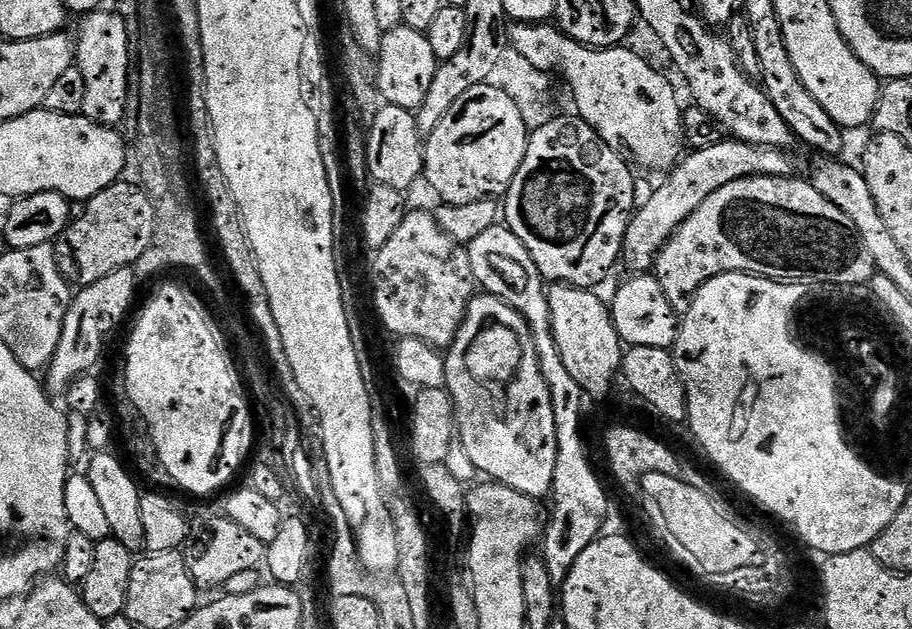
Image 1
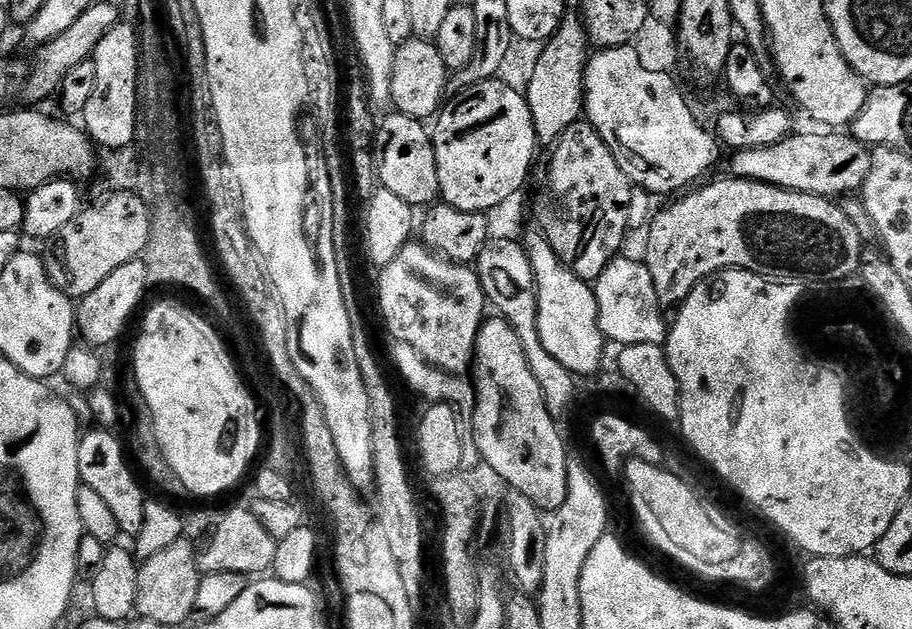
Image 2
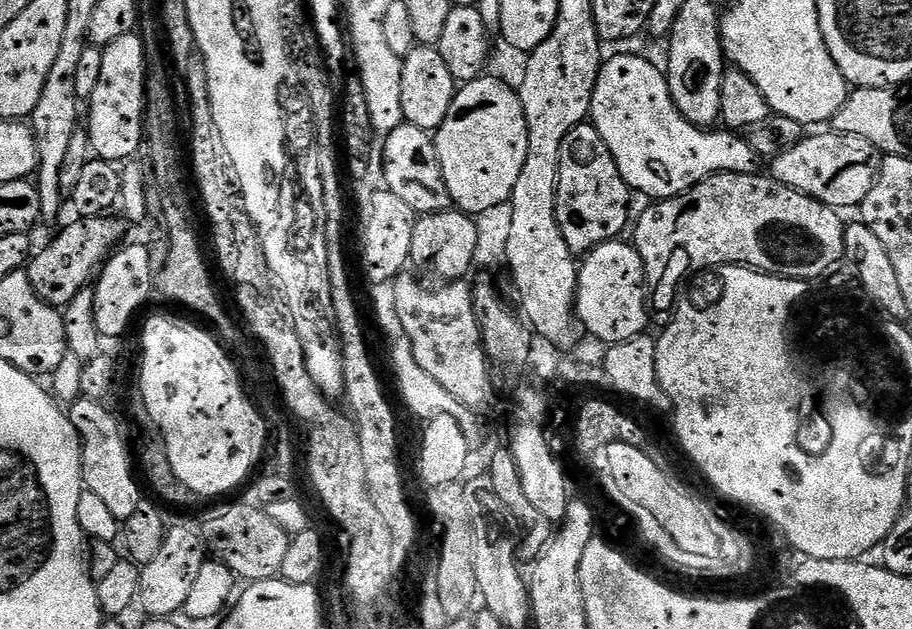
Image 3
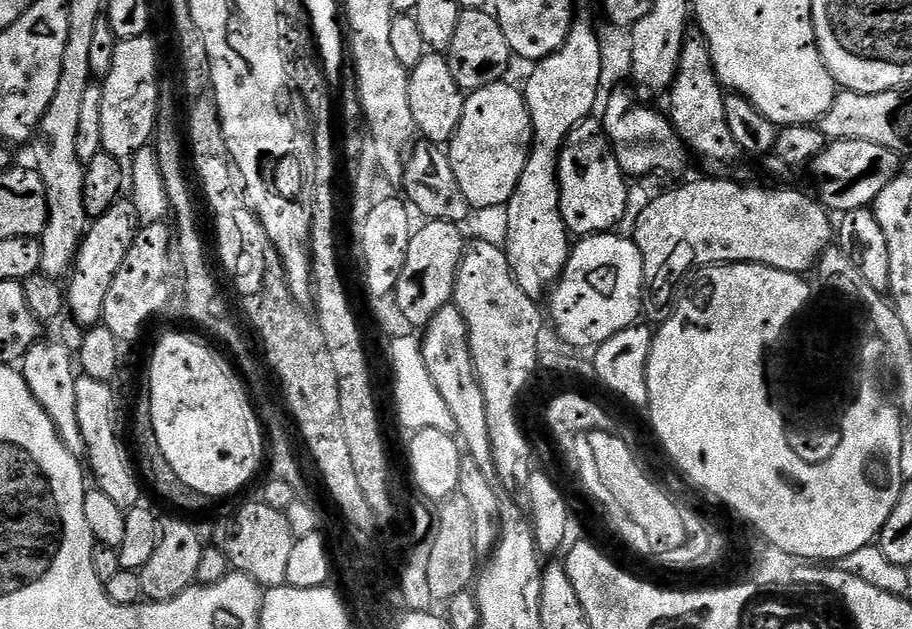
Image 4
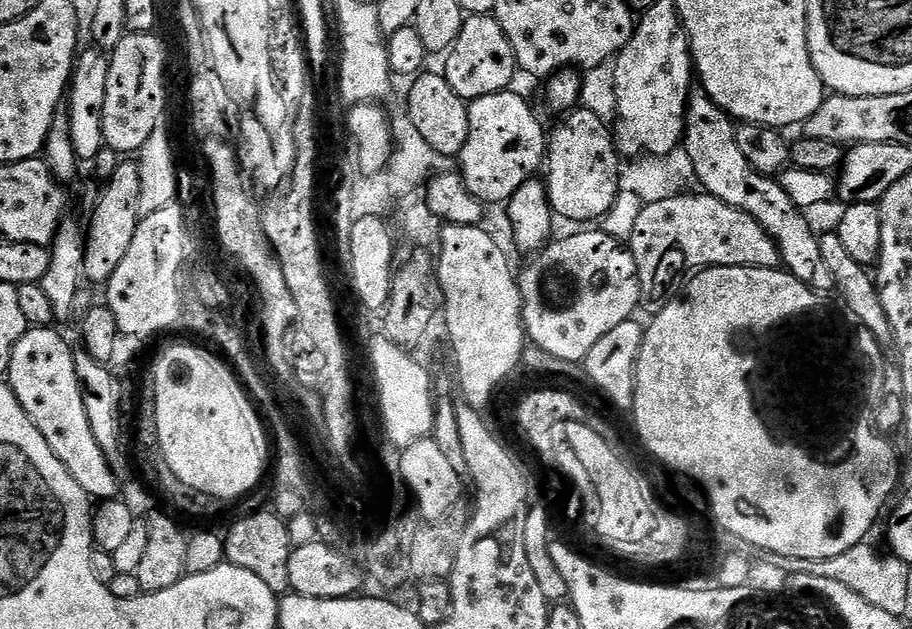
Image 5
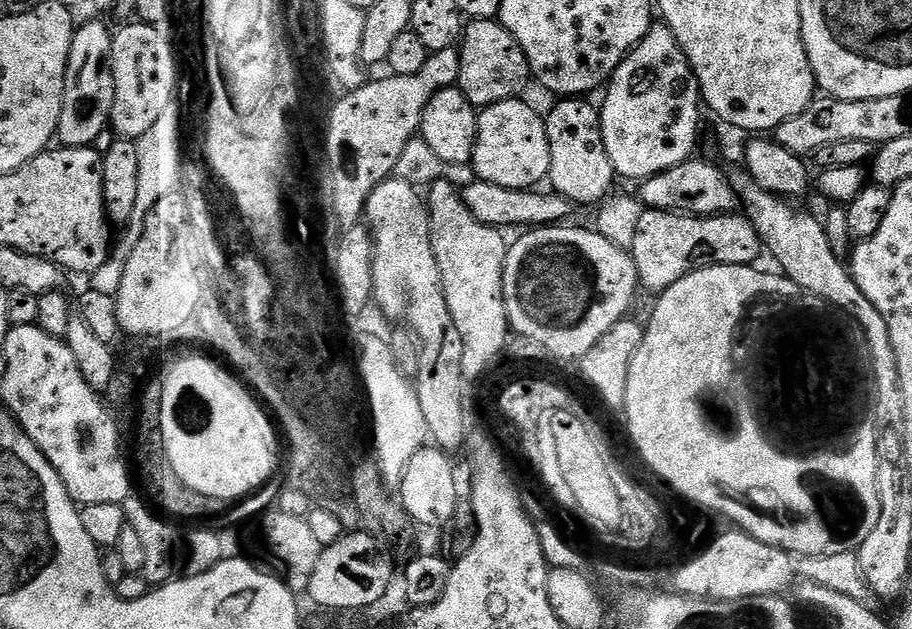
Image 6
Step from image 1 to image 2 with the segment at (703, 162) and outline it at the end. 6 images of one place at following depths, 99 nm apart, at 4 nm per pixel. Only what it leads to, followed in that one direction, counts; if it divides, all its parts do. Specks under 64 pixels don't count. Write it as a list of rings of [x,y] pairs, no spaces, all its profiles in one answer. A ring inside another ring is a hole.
[[[840,130],[827,134],[820,132],[793,134],[774,146],[732,152],[728,160],[728,168],[732,171],[729,173],[737,180],[757,180],[802,194],[842,198],[859,193],[866,182],[866,174],[870,172],[872,152],[869,145]]]

